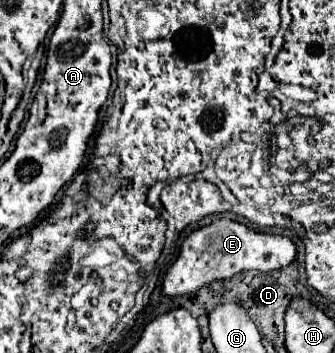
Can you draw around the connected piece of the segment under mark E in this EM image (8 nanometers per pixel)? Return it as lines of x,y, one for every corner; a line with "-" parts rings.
217,219
211,225
193,231
181,245
181,255
169,267
163,281
163,295
173,299
189,295
207,283
225,281
241,271
277,271
285,269
295,261
295,245
289,237
273,233
257,233
243,223
231,219

